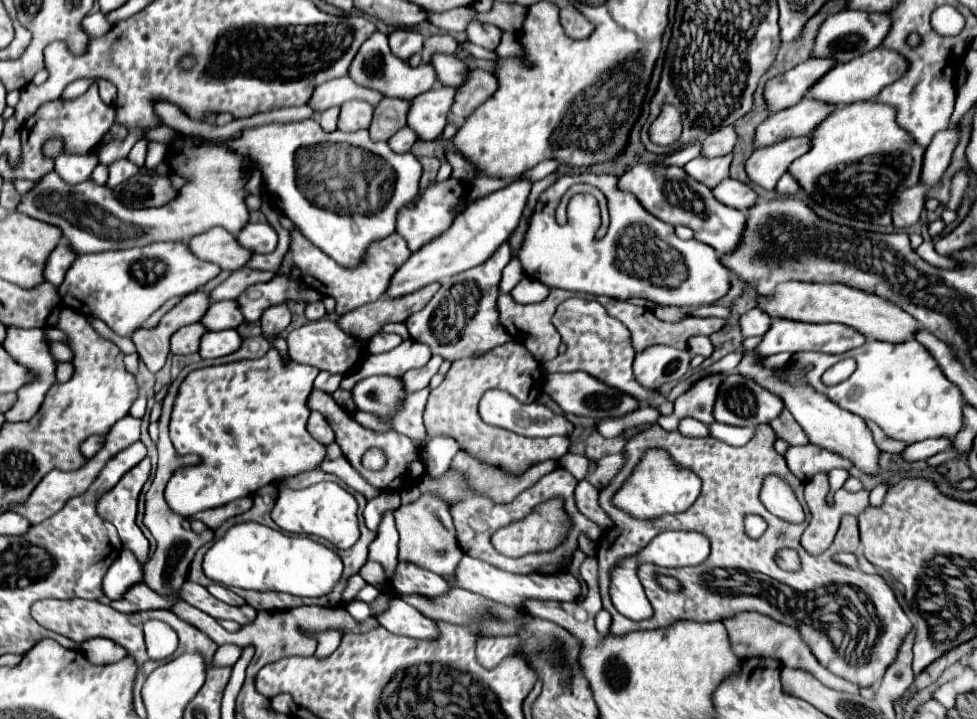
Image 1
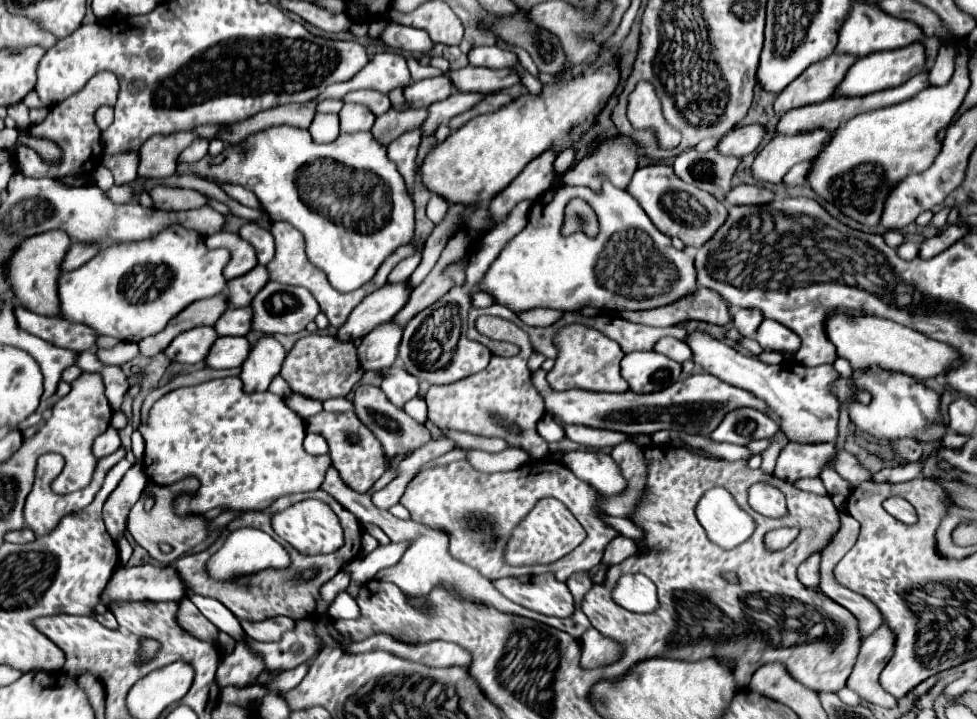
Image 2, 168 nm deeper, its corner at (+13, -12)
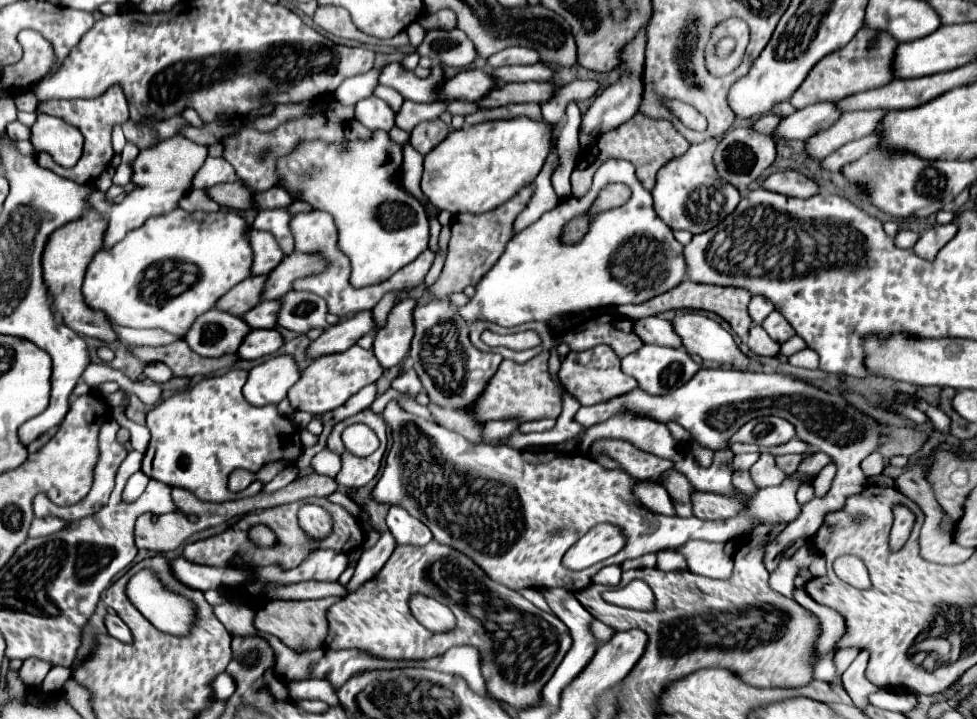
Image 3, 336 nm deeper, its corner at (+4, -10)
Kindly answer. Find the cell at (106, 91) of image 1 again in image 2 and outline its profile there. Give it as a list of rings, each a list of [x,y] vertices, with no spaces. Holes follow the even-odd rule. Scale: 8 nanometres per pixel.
[[[104,106],[104,108],[98,110],[98,114],[96,114],[96,124],[100,126],[100,130],[106,130],[106,128],[112,124],[112,120],[114,120],[114,110],[112,110],[112,108]]]

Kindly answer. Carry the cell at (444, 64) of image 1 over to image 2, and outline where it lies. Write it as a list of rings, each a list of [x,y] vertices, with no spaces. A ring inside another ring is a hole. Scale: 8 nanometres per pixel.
[[[466,66],[462,70],[456,72],[448,72],[450,80],[454,82],[456,90],[464,92],[464,90],[478,90],[478,92],[498,92],[502,88],[514,86],[520,82],[518,72],[512,68],[502,68],[502,70],[494,70],[494,68],[476,68],[476,66]]]

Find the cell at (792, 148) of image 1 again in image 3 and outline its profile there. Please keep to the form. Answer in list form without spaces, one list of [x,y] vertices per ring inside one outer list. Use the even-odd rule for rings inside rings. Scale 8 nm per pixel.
[[[867,110],[867,112],[847,112],[841,114],[837,124],[827,130],[821,130],[805,140],[805,154],[813,160],[823,160],[839,146],[869,136],[883,118],[883,110]]]

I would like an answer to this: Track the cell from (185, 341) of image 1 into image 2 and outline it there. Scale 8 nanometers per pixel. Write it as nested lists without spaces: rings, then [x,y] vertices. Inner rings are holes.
[[[198,326],[194,330],[186,330],[186,332],[178,334],[170,342],[170,346],[164,350],[164,354],[172,362],[196,364],[196,362],[206,360],[216,338],[218,338],[218,332],[214,326]]]

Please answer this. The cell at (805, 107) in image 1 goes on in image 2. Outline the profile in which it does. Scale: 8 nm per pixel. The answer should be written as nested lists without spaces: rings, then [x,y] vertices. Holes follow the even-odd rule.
[[[918,74],[914,78],[910,78],[906,84],[902,86],[896,86],[896,88],[888,88],[888,90],[880,90],[880,92],[874,92],[870,96],[858,96],[858,98],[850,98],[850,96],[838,96],[838,98],[830,98],[826,102],[820,102],[820,104],[808,104],[808,106],[802,106],[802,108],[794,108],[790,110],[788,114],[782,116],[782,120],[778,122],[776,126],[776,132],[778,134],[800,134],[800,132],[808,132],[808,130],[816,130],[816,128],[822,128],[822,130],[836,130],[838,126],[844,126],[850,118],[854,118],[856,114],[862,114],[862,112],[870,112],[870,110],[878,110],[878,108],[886,108],[886,106],[894,106],[894,104],[900,104],[912,96],[916,96],[918,92],[922,92],[924,88],[928,88],[930,82],[928,82],[928,74]]]

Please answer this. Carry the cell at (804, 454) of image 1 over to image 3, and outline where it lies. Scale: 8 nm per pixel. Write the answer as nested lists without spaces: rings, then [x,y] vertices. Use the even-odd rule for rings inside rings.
[[[809,450],[809,452],[805,452],[805,454],[787,454],[787,456],[777,456],[775,460],[777,460],[777,466],[779,466],[785,474],[793,474],[793,472],[797,472],[799,464],[801,464],[805,458],[813,456],[813,454],[815,454],[815,452]]]

